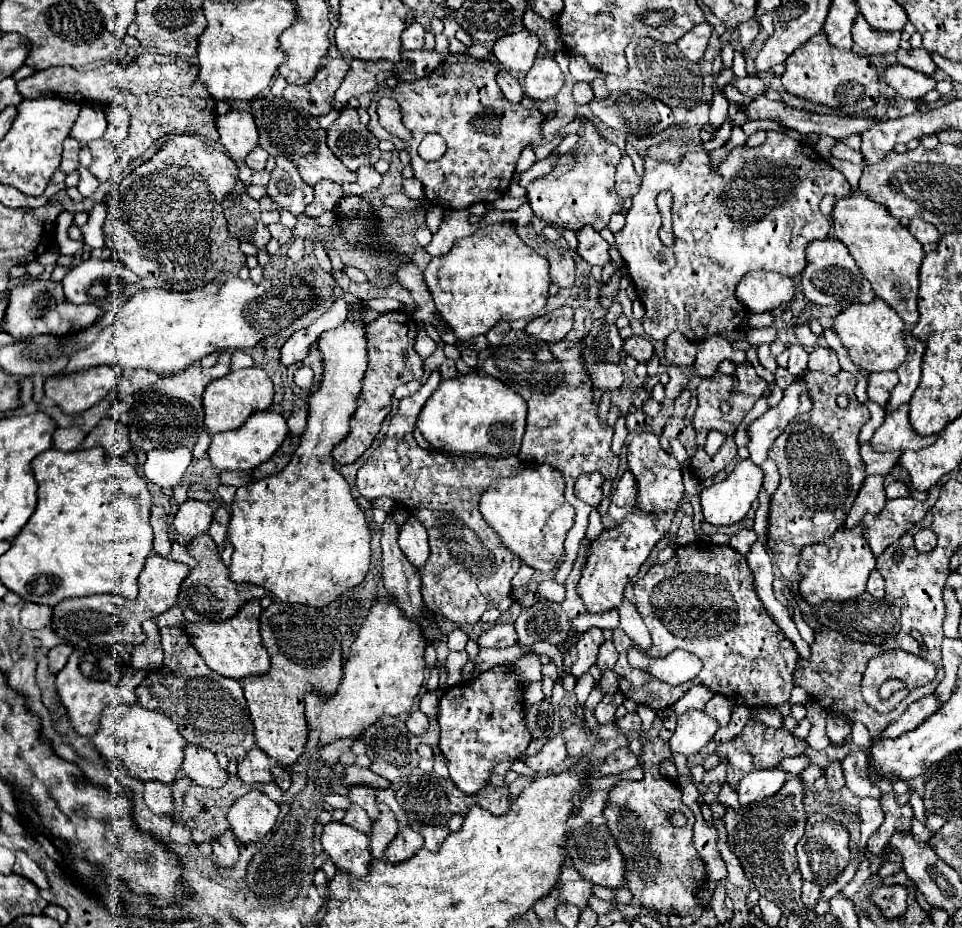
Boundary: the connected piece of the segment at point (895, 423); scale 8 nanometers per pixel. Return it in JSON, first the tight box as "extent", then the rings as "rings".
{"extent":[870,404,936,452],"rings":[[[902,404],[896,412],[886,414],[884,424],[874,432],[870,446],[876,452],[894,452],[894,450],[920,450],[930,446],[936,436],[922,438],[918,436],[908,422],[908,404]]]}

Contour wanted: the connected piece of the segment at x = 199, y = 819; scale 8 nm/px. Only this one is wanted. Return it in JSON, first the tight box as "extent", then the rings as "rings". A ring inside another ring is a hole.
{"extent":[170,776,284,844],"rings":[[[230,776],[228,782],[222,788],[218,788],[218,790],[216,788],[204,788],[200,784],[194,784],[190,778],[178,778],[170,788],[172,788],[172,798],[174,798],[174,812],[172,812],[174,814],[174,820],[178,824],[186,826],[192,832],[192,842],[196,842],[196,844],[200,844],[200,842],[212,842],[216,836],[224,834],[228,830],[228,820],[226,820],[228,808],[240,796],[248,794],[250,790],[261,790],[266,796],[270,796],[276,804],[280,804],[282,798],[284,798],[284,790],[276,782],[254,786],[244,784],[238,776]]]}

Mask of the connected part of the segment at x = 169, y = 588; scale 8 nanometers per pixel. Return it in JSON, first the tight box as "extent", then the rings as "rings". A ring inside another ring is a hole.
{"extent":[50,554,188,646],"rings":[[[152,554],[148,556],[148,562],[144,564],[144,570],[138,576],[140,592],[136,600],[124,600],[118,594],[94,594],[62,600],[58,606],[52,608],[50,626],[56,632],[56,636],[62,638],[62,642],[72,646],[80,640],[86,640],[90,644],[140,644],[144,640],[140,624],[148,618],[156,618],[158,614],[174,606],[178,588],[182,580],[188,576],[188,572],[188,566],[178,564],[172,558]]]}

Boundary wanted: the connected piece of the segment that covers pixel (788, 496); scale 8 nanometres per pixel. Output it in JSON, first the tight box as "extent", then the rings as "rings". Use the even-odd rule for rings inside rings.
{"extent":[768,370,870,582],"rings":[[[840,370],[836,376],[812,372],[802,380],[808,384],[814,408],[804,416],[796,416],[768,452],[780,472],[780,486],[770,502],[768,548],[782,576],[792,582],[800,582],[798,556],[802,546],[830,538],[844,524],[856,492],[866,478],[864,464],[858,454],[858,432],[870,420],[868,408],[854,396],[854,374],[846,370]],[[838,394],[848,394],[848,408],[840,408],[836,404]]]}

